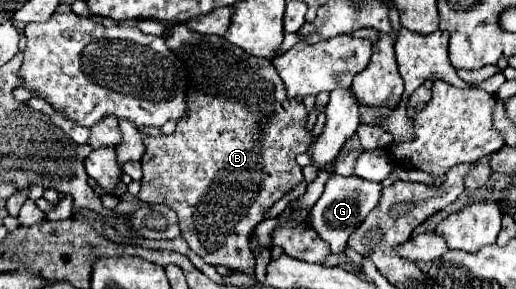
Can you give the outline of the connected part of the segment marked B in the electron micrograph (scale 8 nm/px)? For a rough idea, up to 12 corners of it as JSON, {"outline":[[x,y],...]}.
{"outline":[[174,26],[188,114],[148,136],[146,204],[212,266],[304,176],[272,62]]}

